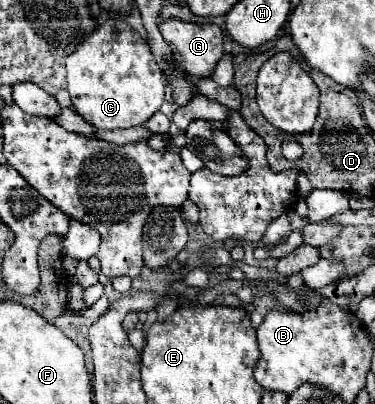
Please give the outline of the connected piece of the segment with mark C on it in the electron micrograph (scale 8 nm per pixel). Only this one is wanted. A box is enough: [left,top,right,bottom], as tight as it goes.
[66,18,164,130]

